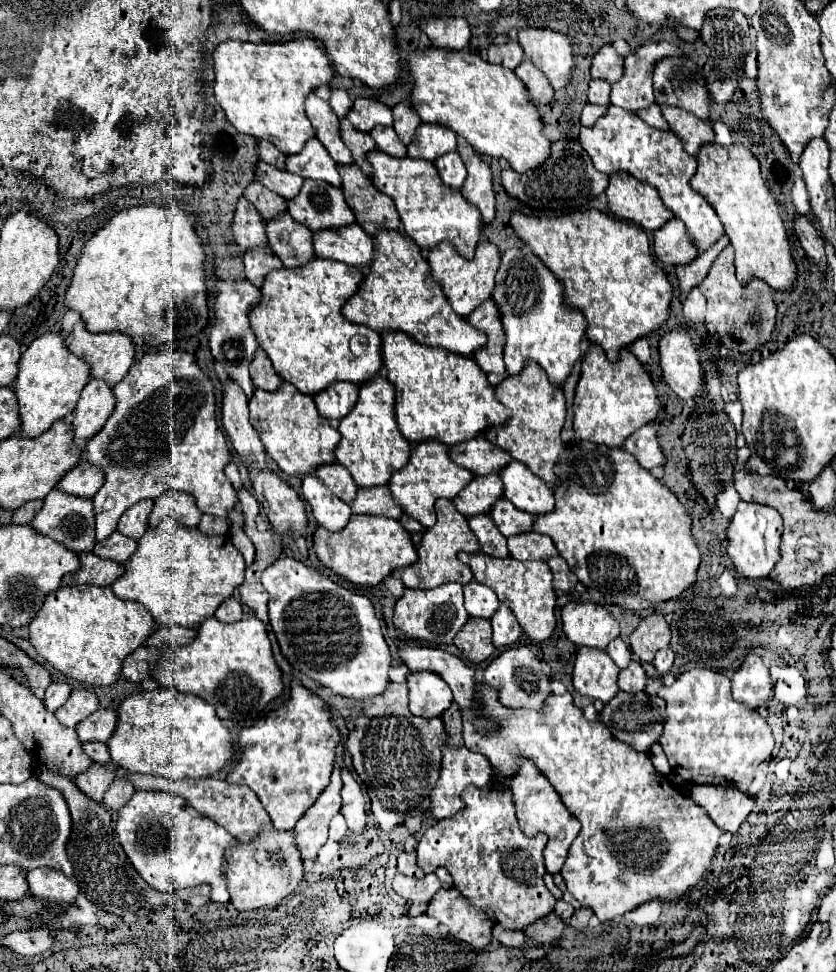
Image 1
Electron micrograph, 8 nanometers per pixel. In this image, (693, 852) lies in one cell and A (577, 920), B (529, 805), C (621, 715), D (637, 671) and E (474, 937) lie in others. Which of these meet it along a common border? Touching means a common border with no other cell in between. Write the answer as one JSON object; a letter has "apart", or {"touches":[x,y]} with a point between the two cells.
{"A":{"touches":[588,907]},"B":{"touches":[571,815]},"C":{"touches":[619,740]},"D":"apart","E":"apart"}

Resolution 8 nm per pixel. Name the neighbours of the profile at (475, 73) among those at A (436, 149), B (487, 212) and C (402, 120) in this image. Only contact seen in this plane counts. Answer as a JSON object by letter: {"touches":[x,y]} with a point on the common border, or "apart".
{"A":{"touches":[441,125]},"B":{"touches":[472,146]},"C":{"touches":[416,110]}}

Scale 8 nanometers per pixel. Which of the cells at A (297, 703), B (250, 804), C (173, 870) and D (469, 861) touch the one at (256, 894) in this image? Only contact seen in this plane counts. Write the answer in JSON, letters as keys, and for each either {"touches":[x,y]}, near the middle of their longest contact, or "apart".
{"A":{"touches":[280,830]},"B":{"touches":[255,836]},"C":{"touches":[223,872]},"D":"apart"}

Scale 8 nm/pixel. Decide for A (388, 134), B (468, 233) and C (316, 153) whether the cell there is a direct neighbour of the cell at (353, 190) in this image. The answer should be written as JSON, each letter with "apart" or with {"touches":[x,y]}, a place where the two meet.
{"A":"apart","B":{"touches":[391,199]},"C":{"touches":[340,176]}}

